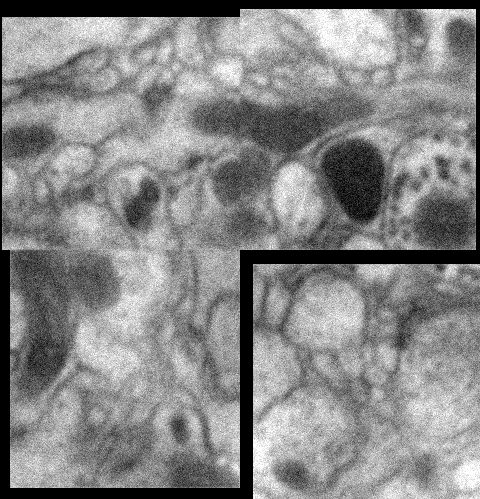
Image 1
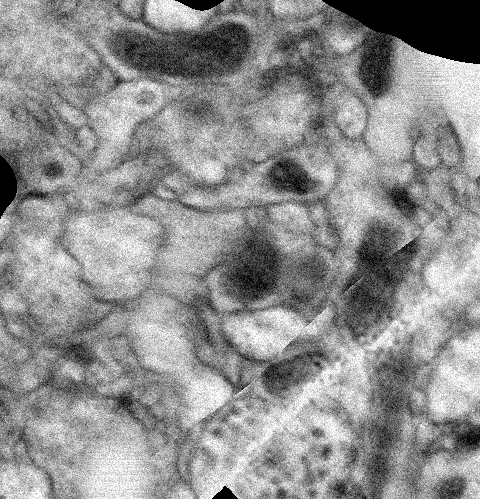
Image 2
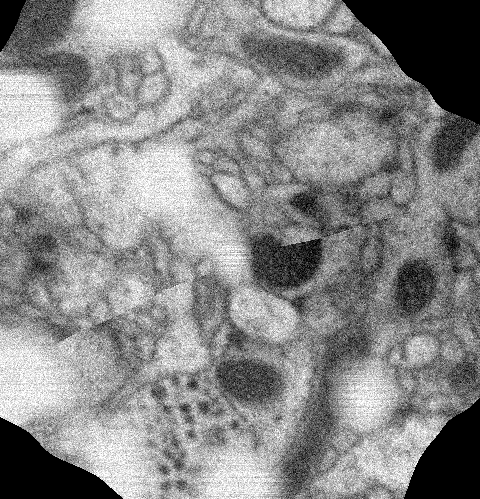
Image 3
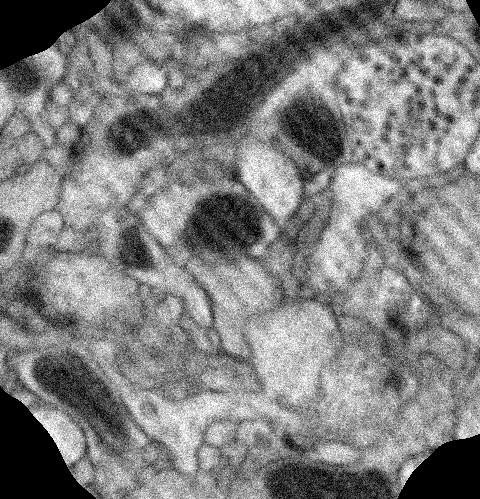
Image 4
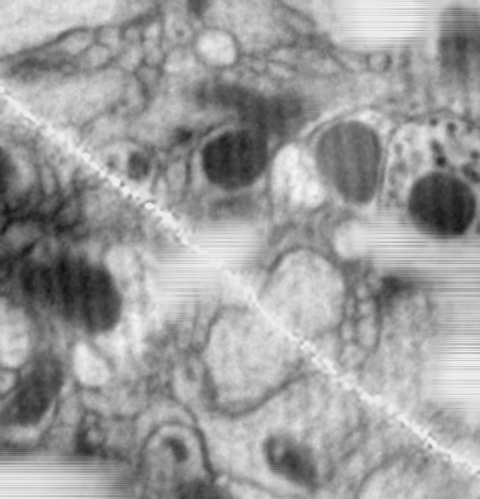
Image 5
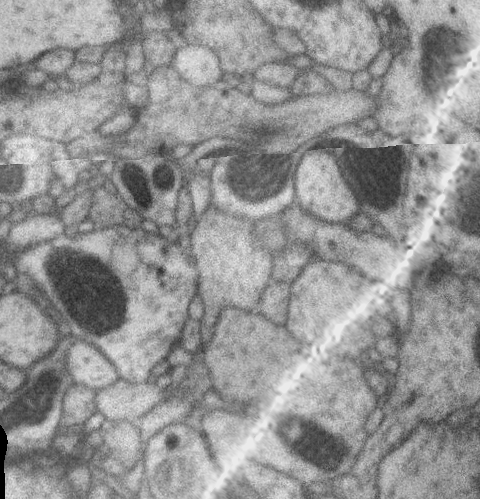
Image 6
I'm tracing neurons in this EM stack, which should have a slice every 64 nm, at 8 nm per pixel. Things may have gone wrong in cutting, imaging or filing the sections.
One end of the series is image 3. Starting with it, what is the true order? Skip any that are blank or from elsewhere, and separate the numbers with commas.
3, 4, 2, 1, 5, 6

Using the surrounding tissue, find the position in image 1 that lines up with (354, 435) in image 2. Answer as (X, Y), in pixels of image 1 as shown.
(423, 135)

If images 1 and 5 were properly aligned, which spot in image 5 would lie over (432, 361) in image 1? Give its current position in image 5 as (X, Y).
(411, 340)

